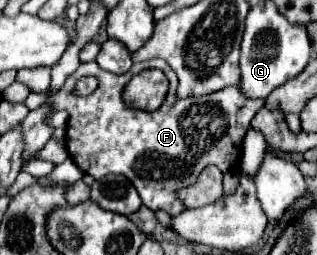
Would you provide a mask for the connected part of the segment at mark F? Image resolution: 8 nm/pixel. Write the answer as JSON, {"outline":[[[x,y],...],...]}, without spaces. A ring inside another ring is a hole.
{"outline":[[[160,58],[134,64],[126,74],[120,76],[102,70],[96,62],[88,62],[80,64],[68,82],[56,90],[56,94],[52,94],[52,90],[40,94],[32,92],[24,104],[30,110],[36,110],[44,104],[50,104],[52,108],[66,108],[66,148],[74,164],[96,180],[106,174],[124,174],[138,190],[144,206],[148,206],[152,212],[164,210],[172,216],[186,210],[178,196],[180,186],[188,186],[188,182],[192,182],[192,178],[196,178],[204,166],[214,164],[220,166],[222,174],[228,174],[232,166],[240,164],[246,130],[250,128],[256,110],[264,106],[264,100],[248,100],[236,86],[200,98],[178,100],[176,84],[178,80],[174,70]],[[146,68],[166,72],[170,82],[166,100],[154,112],[130,108],[122,98],[124,86]],[[82,76],[96,76],[100,80],[98,90],[92,96],[72,96],[74,84]]]}

